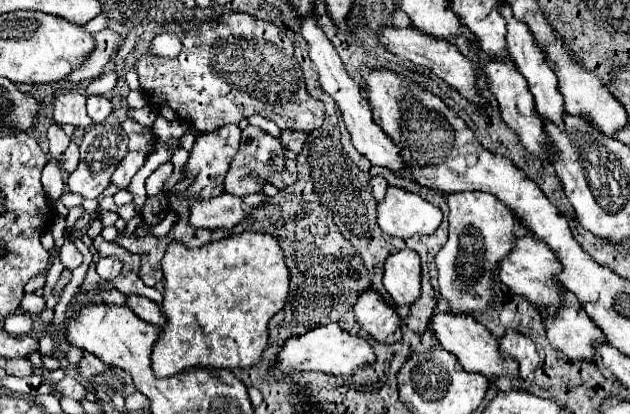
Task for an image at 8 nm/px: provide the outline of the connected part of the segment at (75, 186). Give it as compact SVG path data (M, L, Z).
M99 123L87 129L83 141L81 141L81 161L79 167L69 175L67 185L73 193L83 195L85 199L97 199L109 185L111 173L115 171L115 165L127 155L127 133L121 125L111 123Z

